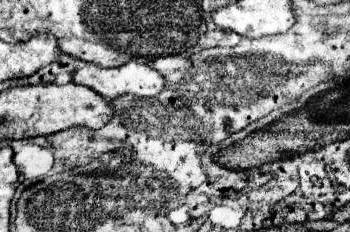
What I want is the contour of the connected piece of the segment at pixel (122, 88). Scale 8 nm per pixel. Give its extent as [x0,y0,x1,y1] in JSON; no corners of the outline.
[73,62,165,100]

